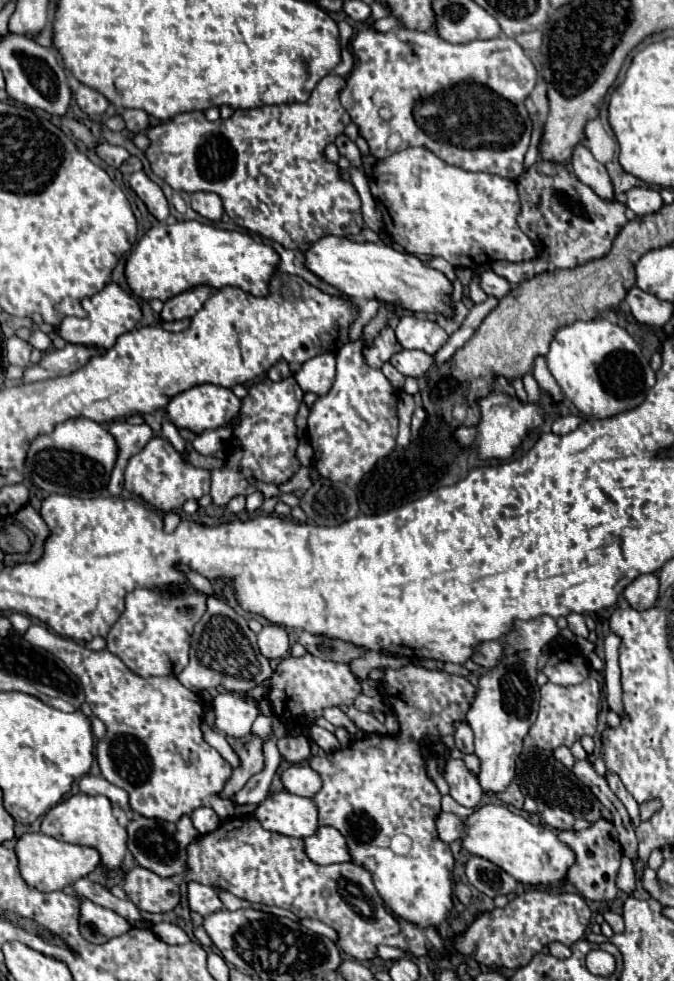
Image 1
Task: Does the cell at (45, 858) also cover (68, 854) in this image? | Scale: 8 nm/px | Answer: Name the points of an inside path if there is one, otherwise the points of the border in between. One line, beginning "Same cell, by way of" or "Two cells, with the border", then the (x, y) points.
Same cell, by way of (58, 859)

